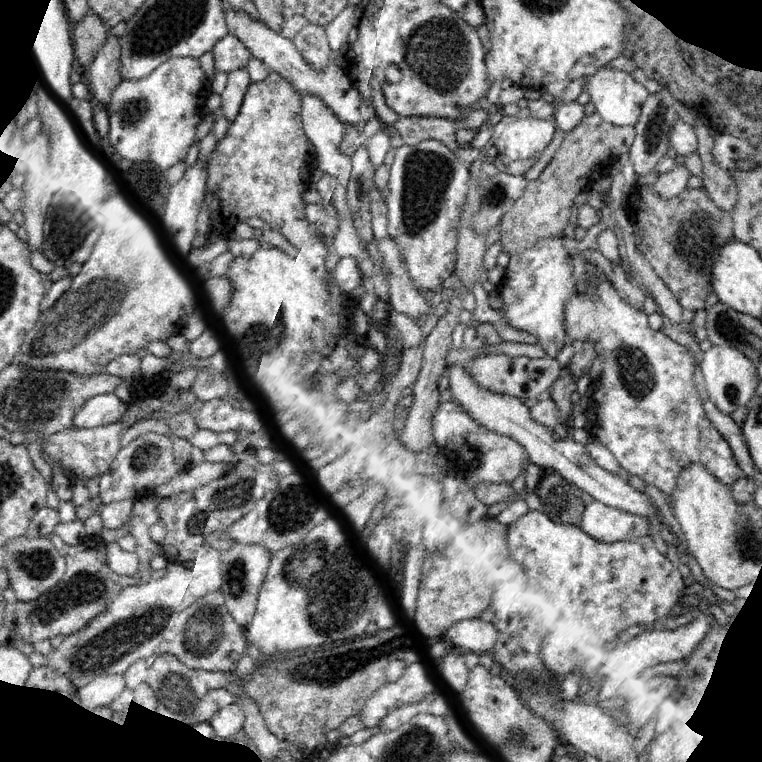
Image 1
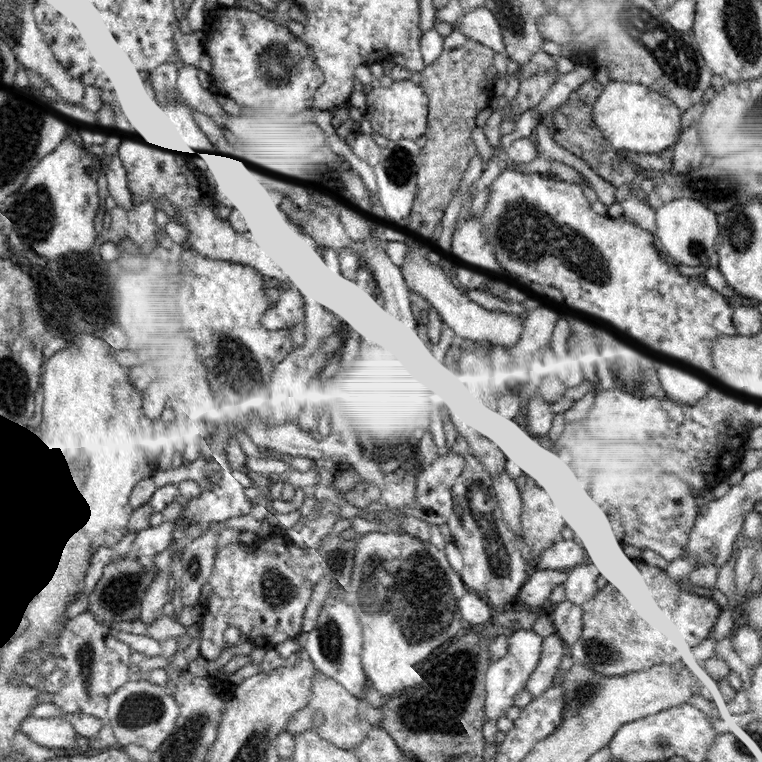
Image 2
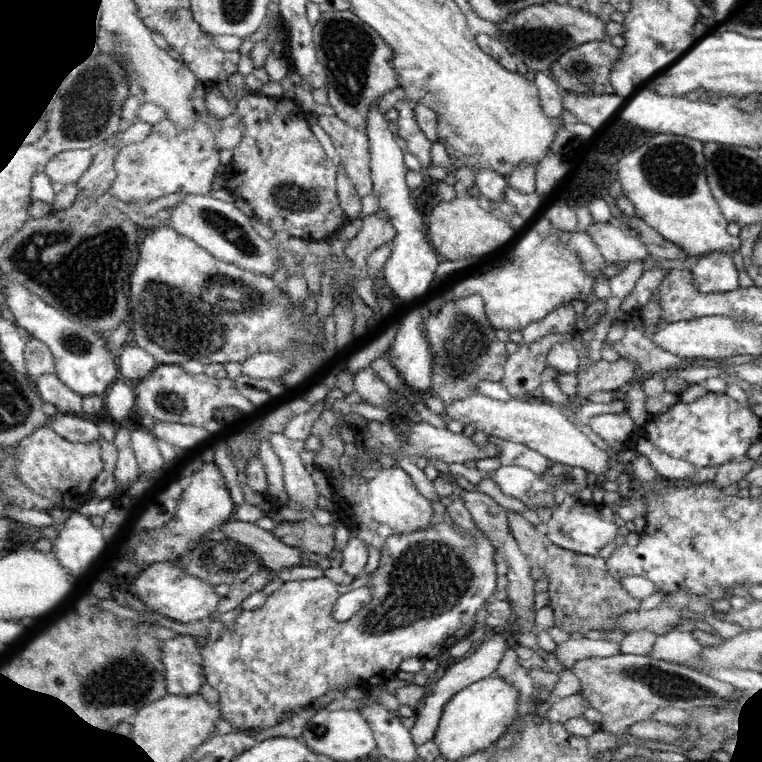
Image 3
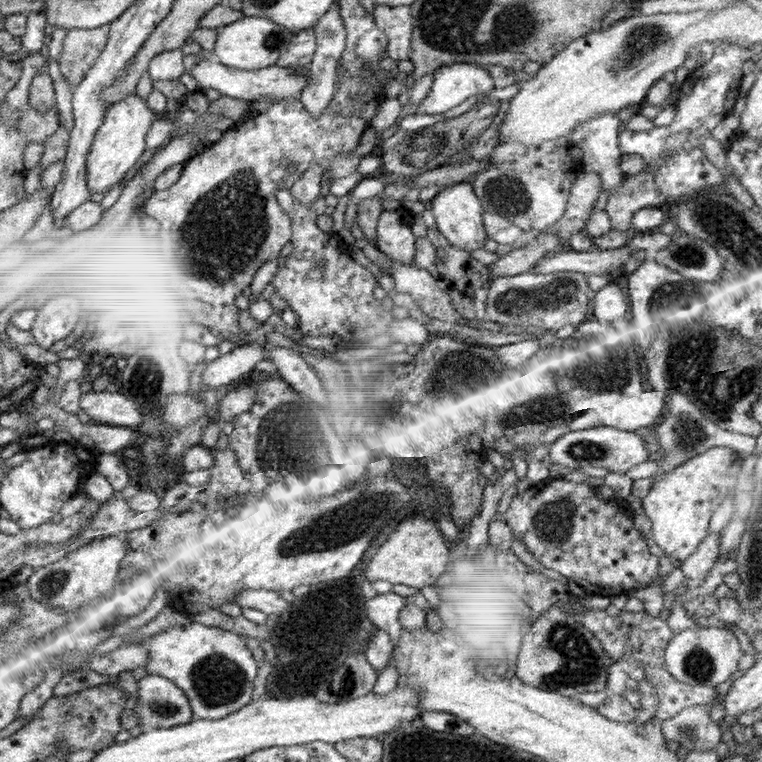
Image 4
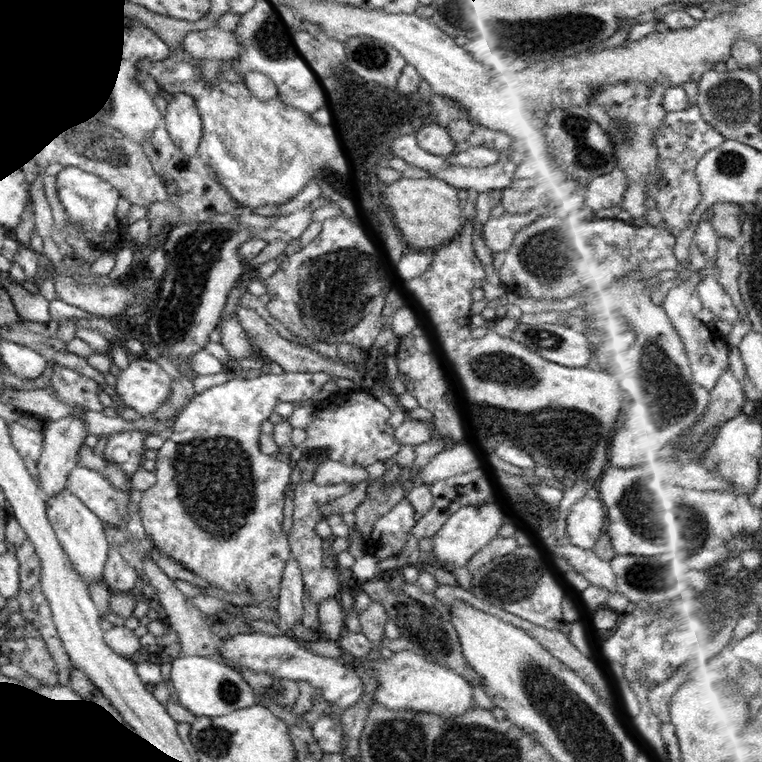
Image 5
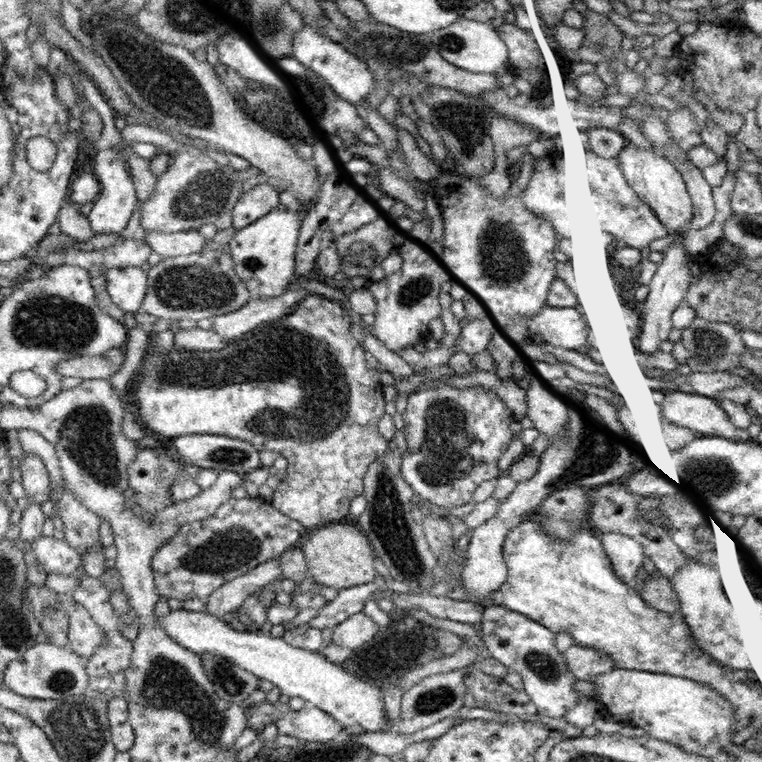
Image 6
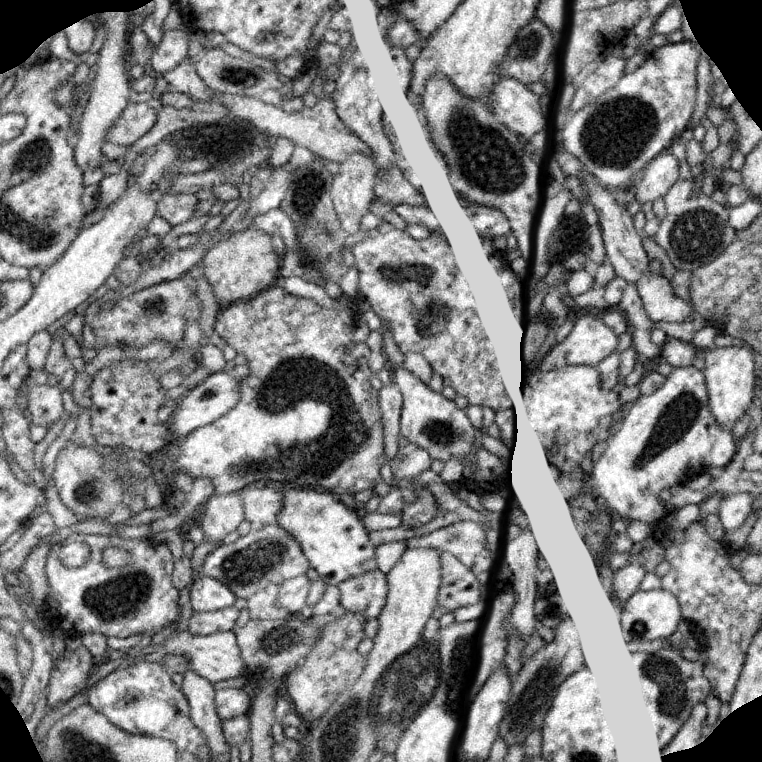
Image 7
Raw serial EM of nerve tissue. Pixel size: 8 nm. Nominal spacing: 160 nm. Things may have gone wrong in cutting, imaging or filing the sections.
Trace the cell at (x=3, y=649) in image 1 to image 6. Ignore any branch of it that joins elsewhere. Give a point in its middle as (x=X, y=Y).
(x=35, y=750)

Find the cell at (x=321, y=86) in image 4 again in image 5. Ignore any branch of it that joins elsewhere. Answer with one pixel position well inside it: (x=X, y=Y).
(x=291, y=599)

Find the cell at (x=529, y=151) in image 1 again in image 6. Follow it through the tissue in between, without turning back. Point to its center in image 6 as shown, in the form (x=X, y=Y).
(x=566, y=329)

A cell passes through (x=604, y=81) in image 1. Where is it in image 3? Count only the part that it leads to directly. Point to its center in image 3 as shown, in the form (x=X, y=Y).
(x=568, y=652)

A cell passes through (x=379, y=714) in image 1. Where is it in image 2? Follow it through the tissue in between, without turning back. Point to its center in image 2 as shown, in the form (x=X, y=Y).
(x=504, y=677)

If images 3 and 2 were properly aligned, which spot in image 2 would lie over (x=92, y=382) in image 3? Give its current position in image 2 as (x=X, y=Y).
(x=519, y=637)

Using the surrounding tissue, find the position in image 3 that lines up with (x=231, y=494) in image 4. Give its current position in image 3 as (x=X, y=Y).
(x=560, y=333)

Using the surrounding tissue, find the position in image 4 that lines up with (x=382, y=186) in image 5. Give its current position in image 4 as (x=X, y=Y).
(x=377, y=571)

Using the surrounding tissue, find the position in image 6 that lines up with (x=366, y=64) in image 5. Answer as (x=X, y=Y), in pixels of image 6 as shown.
(x=443, y=685)

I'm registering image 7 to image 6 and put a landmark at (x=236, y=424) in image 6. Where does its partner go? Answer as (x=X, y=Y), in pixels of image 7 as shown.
(x=224, y=421)

